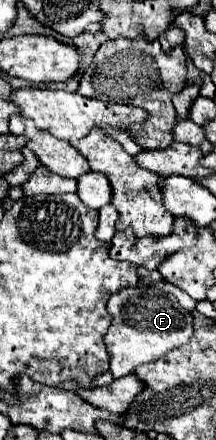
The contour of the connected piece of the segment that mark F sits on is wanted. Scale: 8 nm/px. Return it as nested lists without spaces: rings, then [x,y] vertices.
[[[141,284],[135,288],[119,290],[113,294],[113,298],[109,298],[107,310],[113,322],[105,334],[105,348],[109,354],[109,372],[113,378],[131,374],[137,366],[161,358],[165,352],[187,344],[193,336],[191,314],[179,308],[177,298],[163,292],[159,284]]]

